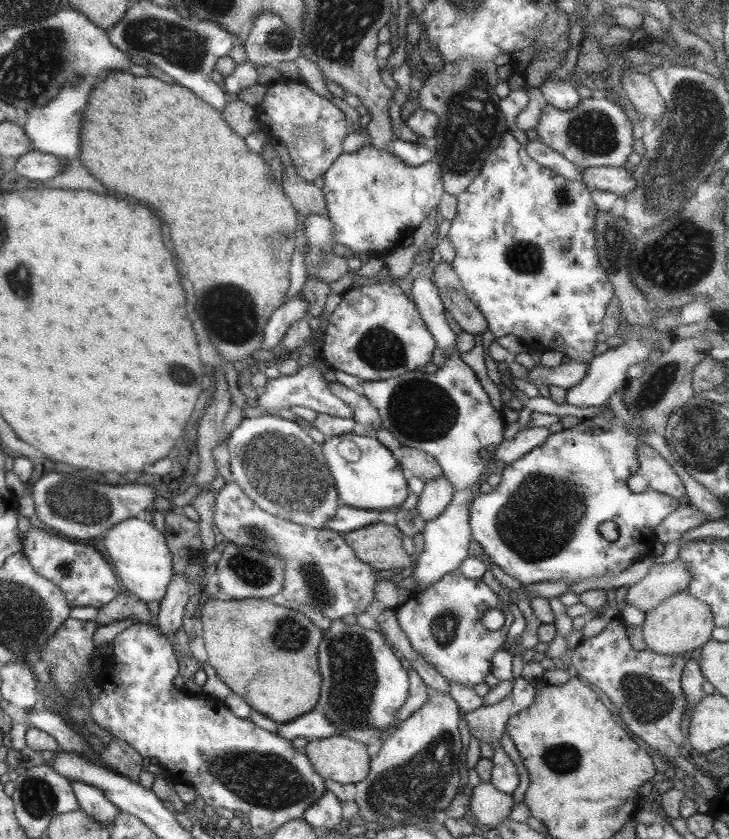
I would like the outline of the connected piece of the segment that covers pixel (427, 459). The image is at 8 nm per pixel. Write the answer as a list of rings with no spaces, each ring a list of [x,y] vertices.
[[[401,446],[394,455],[400,461],[404,472],[420,478],[424,483],[436,480],[443,475],[440,463],[426,452]]]

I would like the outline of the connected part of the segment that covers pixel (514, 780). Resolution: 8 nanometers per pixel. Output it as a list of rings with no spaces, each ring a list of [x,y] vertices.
[[[494,739],[490,744],[495,749],[494,756],[491,759],[493,767],[491,770],[490,783],[498,790],[512,796],[519,782],[516,765],[514,765],[510,757],[504,753],[500,740]]]

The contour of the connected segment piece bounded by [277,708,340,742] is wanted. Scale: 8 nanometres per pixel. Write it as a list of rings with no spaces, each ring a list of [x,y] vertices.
[[[317,708],[278,726],[277,736],[288,741],[296,738],[305,738],[308,741],[316,741],[332,736],[340,735],[338,729],[328,722],[321,710]]]

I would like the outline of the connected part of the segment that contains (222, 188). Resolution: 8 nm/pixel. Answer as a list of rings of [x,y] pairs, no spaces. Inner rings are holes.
[[[130,71],[107,72],[104,78],[96,82],[92,92],[89,93],[88,110],[84,114],[84,128],[82,128],[82,152],[80,152],[82,164],[90,170],[90,174],[98,180],[102,180],[108,188],[116,192],[130,194],[138,200],[150,202],[160,214],[164,224],[172,230],[170,238],[176,244],[174,250],[180,256],[180,260],[188,266],[188,278],[194,284],[196,294],[196,310],[202,312],[200,318],[208,326],[210,342],[220,352],[220,358],[226,362],[236,362],[245,356],[252,355],[255,350],[261,348],[264,340],[265,326],[268,324],[274,311],[283,303],[284,297],[290,290],[291,278],[289,277],[292,256],[296,251],[297,237],[300,236],[299,217],[292,201],[284,194],[281,184],[276,184],[271,174],[271,168],[266,164],[261,155],[252,152],[245,146],[245,138],[240,138],[232,128],[224,121],[222,113],[218,112],[196,96],[189,88],[178,84],[168,84],[159,78],[149,76],[135,76]]]

